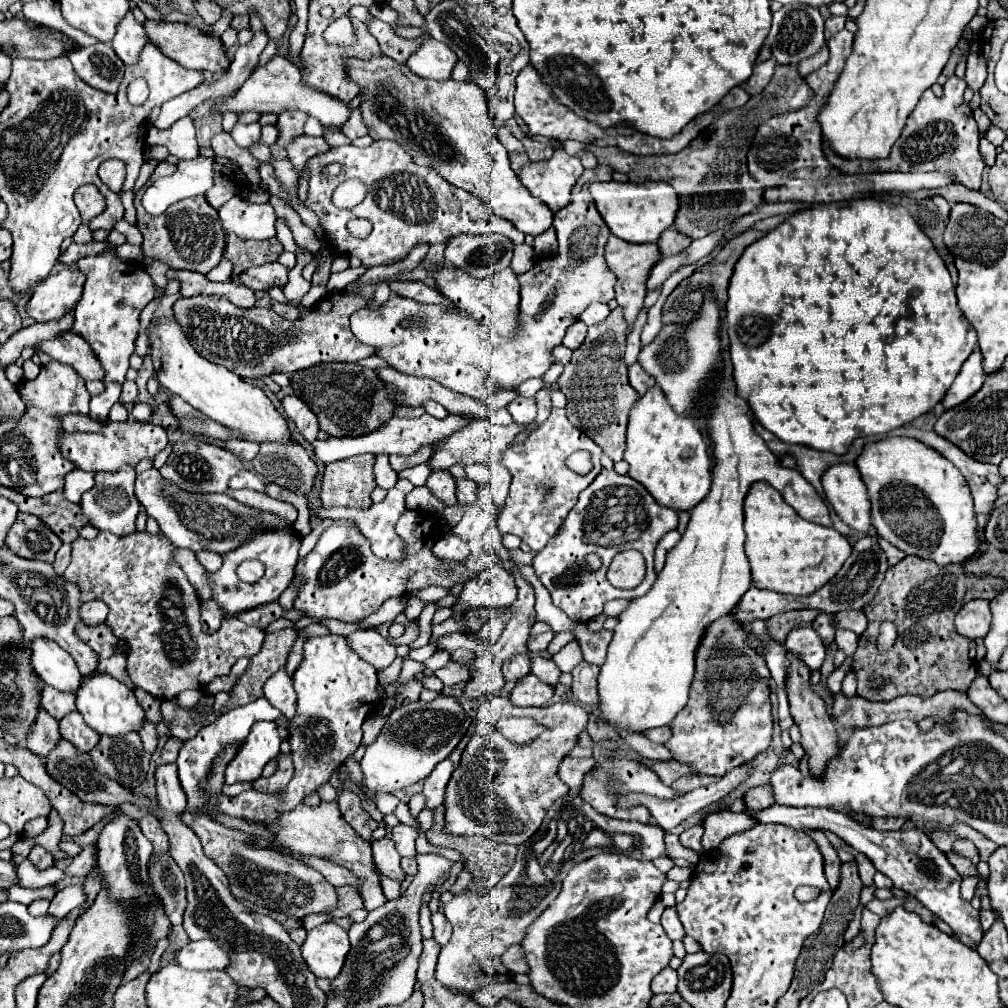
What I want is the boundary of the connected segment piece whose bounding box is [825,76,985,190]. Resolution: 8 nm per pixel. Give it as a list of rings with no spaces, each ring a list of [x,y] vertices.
[[[949,78],[943,86],[943,96],[935,96],[933,90],[927,90],[917,108],[907,118],[907,126],[903,128],[899,140],[895,142],[891,156],[887,160],[843,160],[835,156],[833,152],[825,150],[827,160],[837,166],[845,174],[873,174],[873,172],[951,172],[957,174],[957,182],[979,190],[981,186],[981,174],[985,168],[981,154],[979,154],[979,132],[977,123],[973,120],[973,114],[969,106],[963,100],[965,82],[959,78]]]

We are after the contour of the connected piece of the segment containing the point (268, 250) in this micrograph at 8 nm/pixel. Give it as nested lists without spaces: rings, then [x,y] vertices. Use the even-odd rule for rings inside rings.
[[[225,232],[225,236],[227,236],[225,258],[233,264],[230,279],[237,285],[241,285],[239,275],[244,271],[253,266],[275,262],[283,252],[283,246],[277,238],[265,242],[251,242],[251,240],[239,240],[233,232]]]

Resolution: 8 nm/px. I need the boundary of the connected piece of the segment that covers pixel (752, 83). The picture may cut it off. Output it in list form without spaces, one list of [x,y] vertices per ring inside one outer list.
[[[769,58],[769,60],[765,60],[765,62],[755,64],[751,78],[741,84],[743,90],[745,90],[749,96],[757,96],[757,92],[763,92],[763,88],[767,86],[767,82],[769,82],[771,76],[773,76],[775,64],[777,64],[775,58]]]

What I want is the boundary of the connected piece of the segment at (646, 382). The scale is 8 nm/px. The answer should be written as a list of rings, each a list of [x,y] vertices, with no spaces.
[[[633,364],[629,368],[629,384],[637,390],[639,396],[643,396],[647,390],[651,390],[655,386],[655,380],[641,368],[641,364]]]

